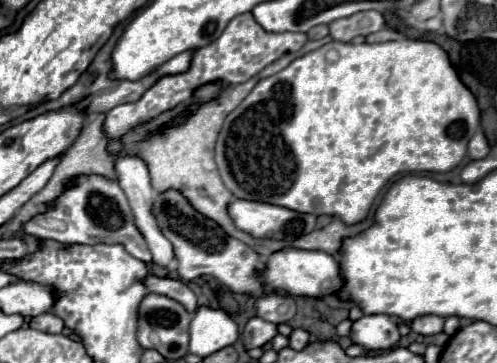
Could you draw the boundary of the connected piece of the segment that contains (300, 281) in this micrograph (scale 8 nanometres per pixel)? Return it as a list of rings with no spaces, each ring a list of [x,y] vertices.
[[[291,246],[277,250],[267,258],[267,264],[261,272],[261,280],[267,286],[271,284],[273,290],[283,290],[293,296],[311,296],[311,298],[333,294],[343,284],[339,262],[331,254],[319,250],[299,250]]]

